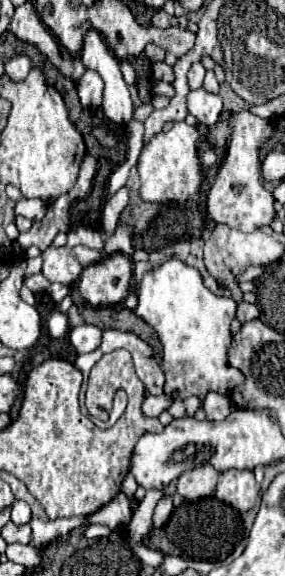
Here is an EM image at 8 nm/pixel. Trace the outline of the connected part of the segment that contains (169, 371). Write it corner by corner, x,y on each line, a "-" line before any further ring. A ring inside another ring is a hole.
169,259
147,271
139,283
137,295
139,305
135,313
157,331
163,343
161,369
167,379
165,393
173,393
175,399
185,399
191,395
203,399
207,391
217,391
229,397
233,387
245,379
243,373
233,369
227,361
227,351
231,345
229,325
235,317
237,303
229,297
213,295
203,285
199,269
189,267
179,259

